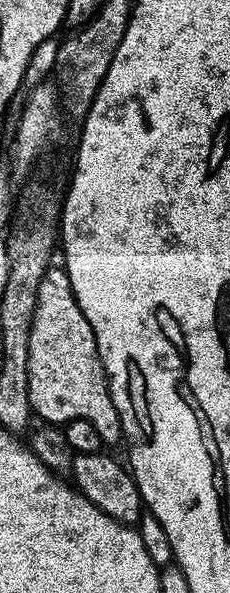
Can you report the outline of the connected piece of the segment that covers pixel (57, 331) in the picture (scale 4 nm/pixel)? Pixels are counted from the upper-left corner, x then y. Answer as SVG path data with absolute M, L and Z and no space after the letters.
M49 267L38 286L38 307L30 327L28 399L35 416L47 424L63 427L76 417L87 417L105 446L121 444L120 416L108 390L94 331L78 307L67 272L60 267Z

